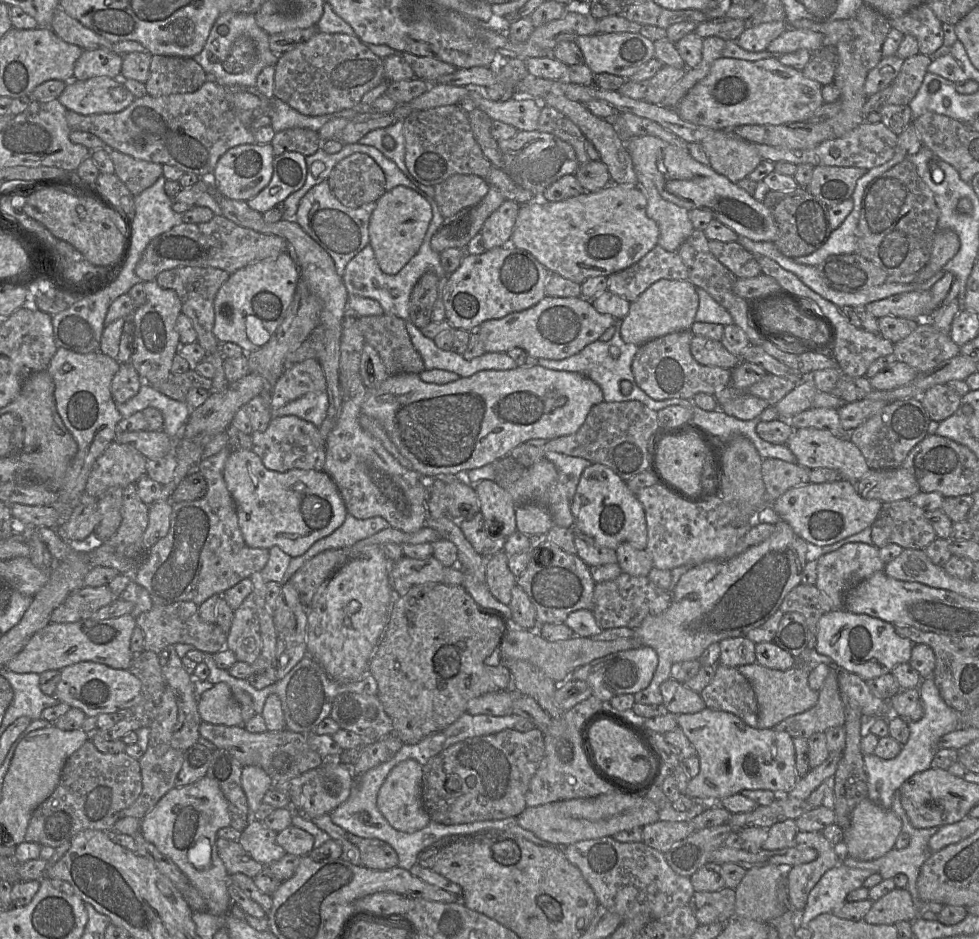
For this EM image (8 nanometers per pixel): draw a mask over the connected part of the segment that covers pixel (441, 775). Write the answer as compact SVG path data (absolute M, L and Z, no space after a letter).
M535 727L527 732L505 729L457 742L423 765L423 807L431 821L443 825L518 817L527 807L526 792L544 752L544 735Z

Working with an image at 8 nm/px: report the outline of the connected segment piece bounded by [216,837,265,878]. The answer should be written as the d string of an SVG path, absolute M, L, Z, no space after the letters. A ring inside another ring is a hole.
M218 837L216 846L229 875L242 873L254 878L265 868L264 865L255 861L238 841Z

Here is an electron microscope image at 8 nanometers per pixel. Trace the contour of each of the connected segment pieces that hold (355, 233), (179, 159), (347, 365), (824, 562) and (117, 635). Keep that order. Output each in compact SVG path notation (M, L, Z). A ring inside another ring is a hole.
M322 181L301 198L294 219L327 252L342 277L349 261L370 244L369 222L375 207L375 202L358 208L346 207L331 192L327 181Z
M206 81L191 93L159 97L147 94L134 99L127 108L117 113L82 115L68 110L66 119L71 131L92 133L111 149L138 160L175 166L185 173L193 173L204 178L207 183L210 183L210 175L219 158L229 149L243 144L256 144L254 132L240 120L237 111L229 103L228 88L210 81Z
M346 315L340 341L339 384L342 396L340 414L325 440L324 471L334 481L347 512L357 519L381 517L389 526L406 533L416 532L427 521L427 480L414 470L404 468L381 444L365 432L359 423L361 407L367 396L359 374L365 340L355 315Z
M862 542L847 543L839 549L821 555L817 559L817 580L815 586L830 601L832 610L844 610L846 593L874 573L884 571L885 563L879 556L879 548Z
M131 614L102 620L88 618L73 623L51 622L30 638L25 647L7 663L6 669L16 673L41 674L78 662L93 661L128 670L132 658L130 642L135 627L137 623Z

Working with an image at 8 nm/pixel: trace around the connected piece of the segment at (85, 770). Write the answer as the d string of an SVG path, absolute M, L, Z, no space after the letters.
M88 740L68 757L57 787L33 811L25 834L25 841L57 848L65 843L70 843L74 836L84 830L111 832L114 824L120 819L121 812L137 800L141 791L142 775L138 760L125 752L102 753L93 745L91 740Z

